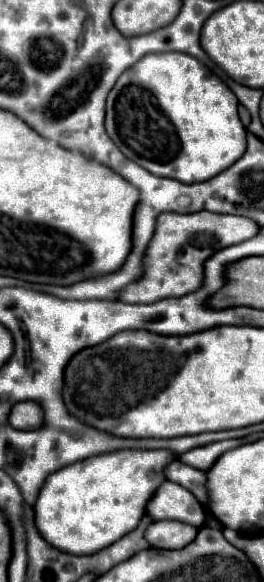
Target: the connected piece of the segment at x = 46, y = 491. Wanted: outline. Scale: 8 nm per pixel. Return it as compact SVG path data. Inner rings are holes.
M115 450L53 472L39 492L35 522L41 536L71 554L95 554L99 548L137 528L147 502L165 482L165 466L177 460L171 450Z

